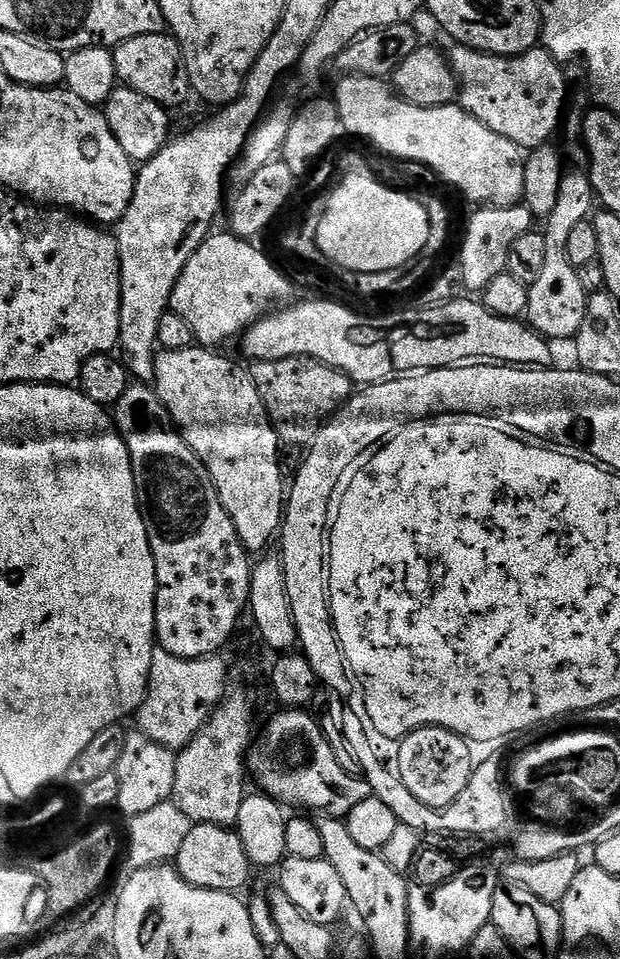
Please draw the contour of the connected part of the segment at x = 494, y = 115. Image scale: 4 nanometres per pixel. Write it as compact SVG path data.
M456 46L453 49L453 52L450 52L450 63L452 71L456 73L459 107L469 112L474 118L478 118L478 122L490 126L490 130L494 130L494 134L502 134L502 138L510 138L510 142L514 142L522 150L535 150L545 147L551 141L548 139L556 132L556 126L560 122L560 110L564 102L564 72L560 69L563 68L561 61L554 59L550 53L540 46L531 48L528 52L523 52L521 56L490 56L486 52L475 52L473 48L463 46Z

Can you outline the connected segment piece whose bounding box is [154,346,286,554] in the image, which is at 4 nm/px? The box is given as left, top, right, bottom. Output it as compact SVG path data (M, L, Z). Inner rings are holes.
M203 346L182 350L160 350L154 366L154 391L160 405L168 411L168 419L178 429L190 450L204 461L218 498L238 530L238 538L249 554L260 554L268 543L273 543L279 533L286 507L286 480L280 477L280 448L282 441L276 432L256 384L247 371L244 372L232 360L219 356L219 351Z

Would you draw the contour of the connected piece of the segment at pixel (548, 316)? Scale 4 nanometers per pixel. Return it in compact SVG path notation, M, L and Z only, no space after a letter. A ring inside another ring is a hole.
M583 151L574 153L572 164L572 172L566 173L565 176L563 173L556 185L556 201L546 217L548 225L542 228L546 242L546 259L542 261L542 274L538 274L538 278L528 290L527 323L549 342L571 341L576 337L582 326L582 318L586 318L588 305L589 293L582 290L576 267L572 265L566 254L566 238L570 238L571 231L574 230L574 226L578 226L580 220L587 220L593 215L594 193L592 177L585 168L585 153Z

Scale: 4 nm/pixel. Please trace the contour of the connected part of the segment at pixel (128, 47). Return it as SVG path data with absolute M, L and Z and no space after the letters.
M159 32L146 34L138 38L130 38L117 44L112 57L116 63L116 79L123 87L136 90L146 98L165 106L173 106L180 100L180 95L186 92L186 73L184 70L184 55L180 52L180 43L175 36Z

